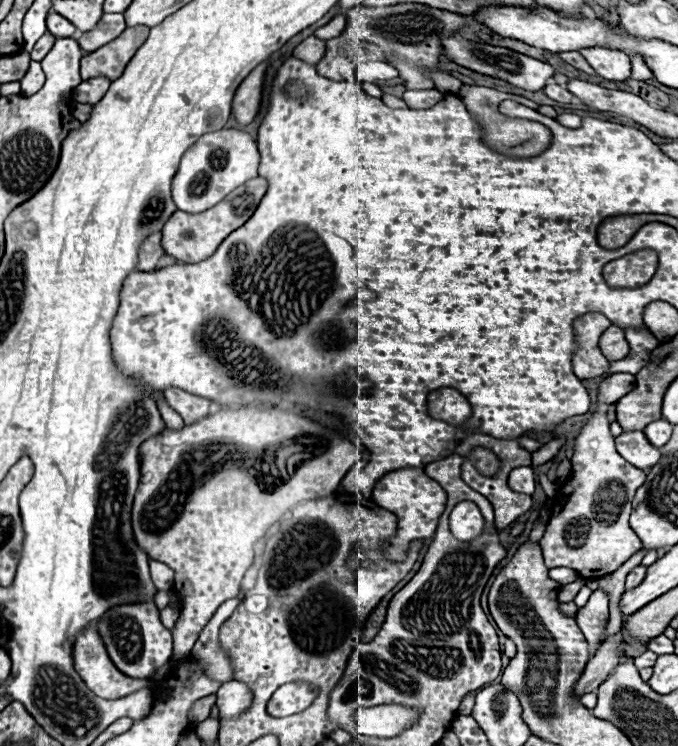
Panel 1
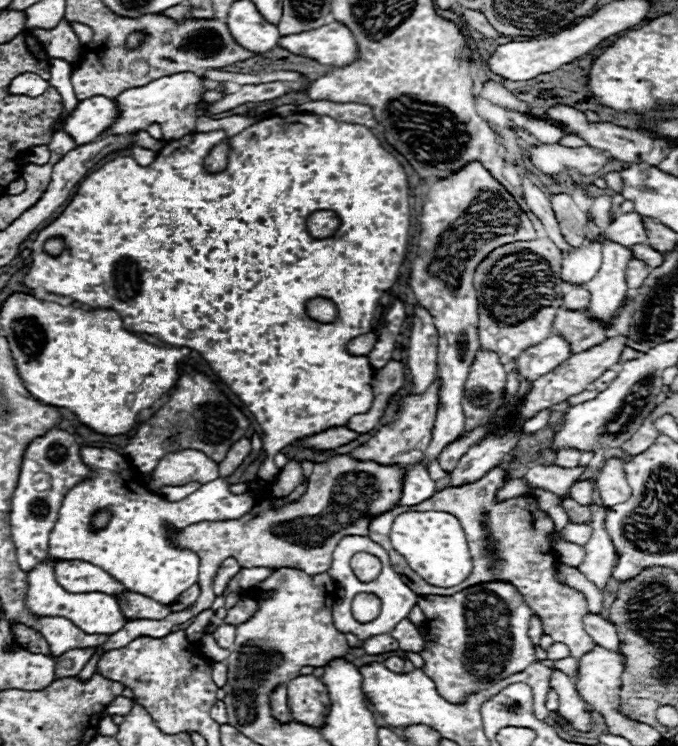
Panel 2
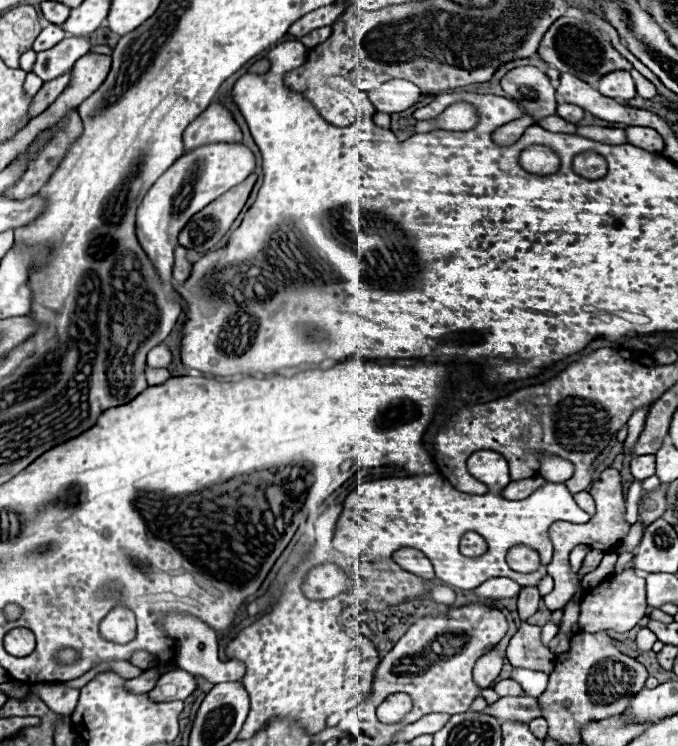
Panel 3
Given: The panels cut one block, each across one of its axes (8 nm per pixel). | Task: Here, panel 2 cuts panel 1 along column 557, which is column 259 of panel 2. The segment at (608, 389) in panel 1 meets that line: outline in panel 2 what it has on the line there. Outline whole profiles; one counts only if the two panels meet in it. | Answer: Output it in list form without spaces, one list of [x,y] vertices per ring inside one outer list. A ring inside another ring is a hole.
[[[346,454],[332,456],[326,462],[314,464],[314,472],[310,476],[306,494],[300,500],[296,500],[280,510],[272,510],[272,506],[270,506],[272,496],[268,490],[264,490],[258,496],[254,508],[246,516],[242,516],[240,520],[192,524],[190,528],[184,528],[180,532],[172,532],[172,544],[176,544],[176,548],[188,548],[198,554],[202,560],[202,568],[200,568],[200,576],[198,576],[202,592],[200,592],[198,600],[192,606],[188,606],[186,610],[172,612],[172,616],[168,616],[168,620],[132,620],[132,622],[128,622],[120,632],[110,636],[104,644],[96,646],[96,654],[92,656],[92,660],[82,668],[82,672],[76,678],[82,682],[90,680],[96,674],[96,666],[98,666],[98,660],[102,654],[106,654],[114,648],[122,648],[138,636],[162,638],[168,632],[172,632],[174,624],[182,624],[182,622],[198,616],[200,612],[208,610],[216,598],[212,592],[214,574],[226,558],[236,558],[240,562],[240,566],[244,566],[244,568],[274,568],[276,570],[276,568],[288,566],[288,568],[304,570],[306,574],[328,572],[328,568],[332,564],[332,552],[344,536],[352,536],[352,534],[368,536],[370,514],[372,516],[382,514],[398,504],[400,492],[402,492],[402,478],[404,478],[402,466],[382,466],[382,464],[374,464],[374,462],[358,462]],[[314,508],[332,508],[332,512],[328,512],[328,516],[326,514],[318,516],[318,512],[316,512],[316,518],[314,518]]]

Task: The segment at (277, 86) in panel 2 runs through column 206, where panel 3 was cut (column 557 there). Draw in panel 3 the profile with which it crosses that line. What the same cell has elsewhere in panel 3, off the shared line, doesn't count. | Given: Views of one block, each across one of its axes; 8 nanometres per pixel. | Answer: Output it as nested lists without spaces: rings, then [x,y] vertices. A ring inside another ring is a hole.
[[[558,104],[558,110],[556,110],[556,114],[560,116],[560,118],[564,118],[564,120],[568,120],[568,122],[572,122],[572,124],[578,124],[580,120],[582,120],[582,116],[584,116],[584,110],[580,108],[580,106],[574,106],[574,104]]]

